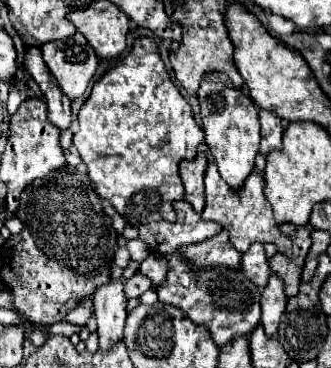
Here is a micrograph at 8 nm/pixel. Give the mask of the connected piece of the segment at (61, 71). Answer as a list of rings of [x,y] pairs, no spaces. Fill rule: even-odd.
[[[81,33],[63,41],[51,41],[43,45],[41,53],[51,75],[71,101],[87,91],[99,59]]]

